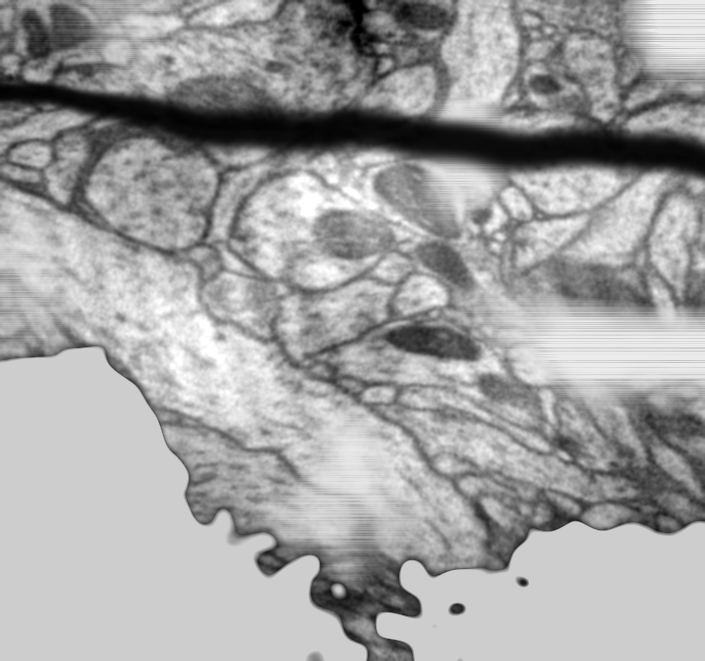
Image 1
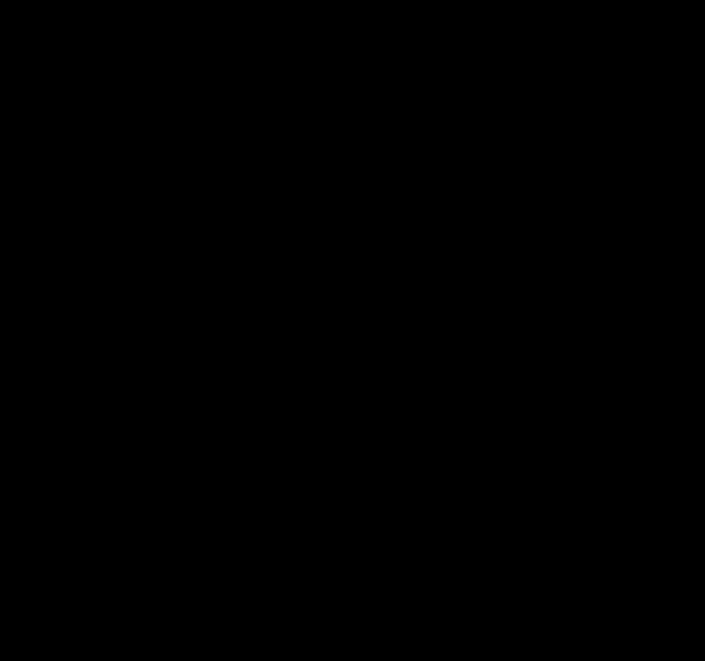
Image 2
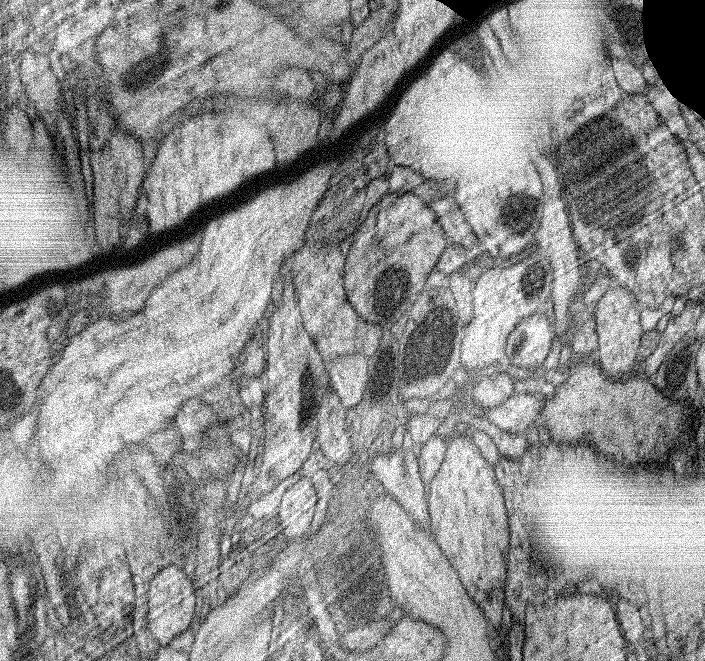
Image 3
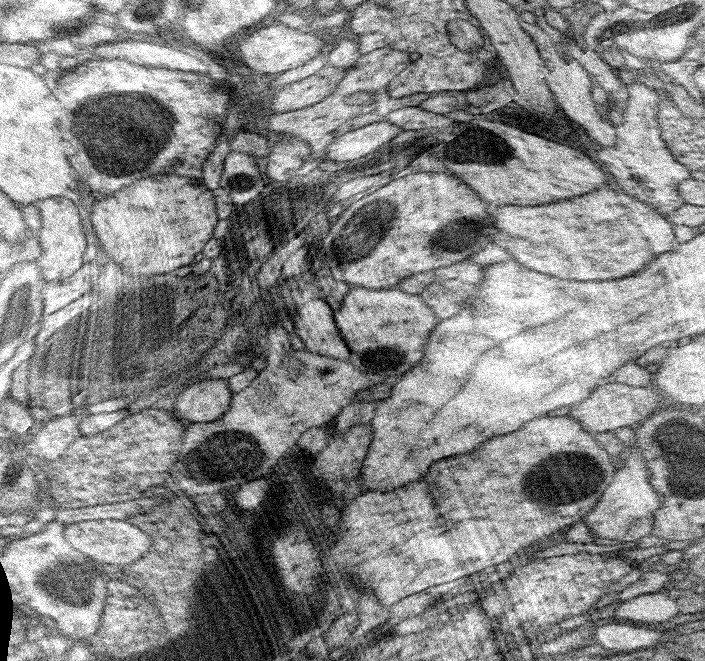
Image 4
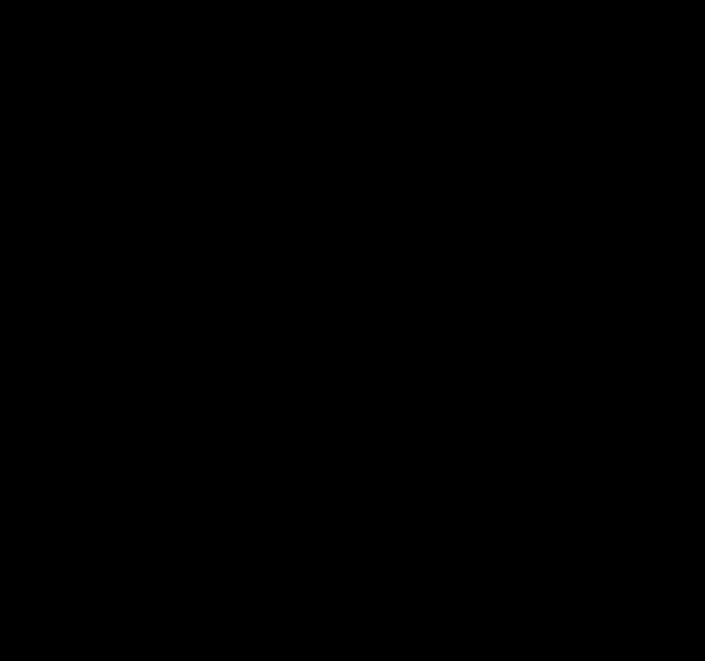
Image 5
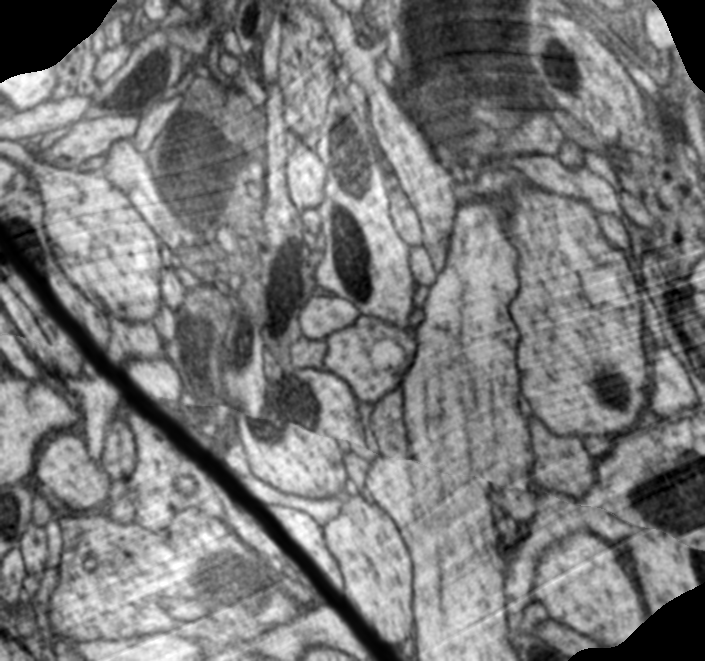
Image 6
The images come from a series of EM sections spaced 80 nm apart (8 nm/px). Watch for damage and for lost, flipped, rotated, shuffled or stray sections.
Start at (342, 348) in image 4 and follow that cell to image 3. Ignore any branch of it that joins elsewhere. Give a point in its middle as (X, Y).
(349, 376)

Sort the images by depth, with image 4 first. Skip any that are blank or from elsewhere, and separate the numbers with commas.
4, 6, 1, 3

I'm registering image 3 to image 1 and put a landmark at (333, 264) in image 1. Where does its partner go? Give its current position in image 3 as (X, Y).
(366, 286)

